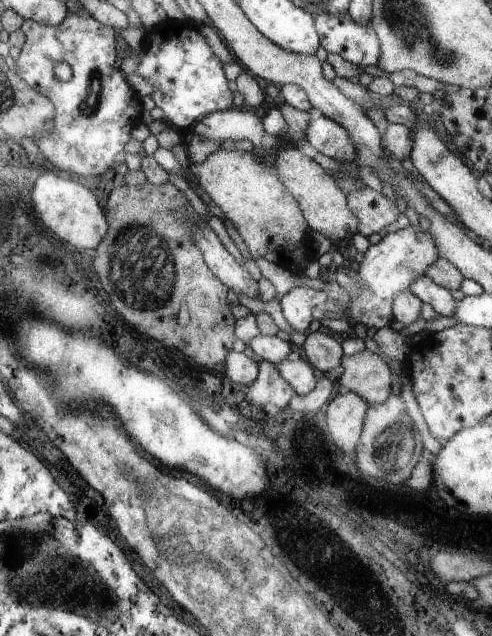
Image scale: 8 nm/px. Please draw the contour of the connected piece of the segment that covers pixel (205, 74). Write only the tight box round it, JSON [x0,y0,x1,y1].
[135,17,232,130]

